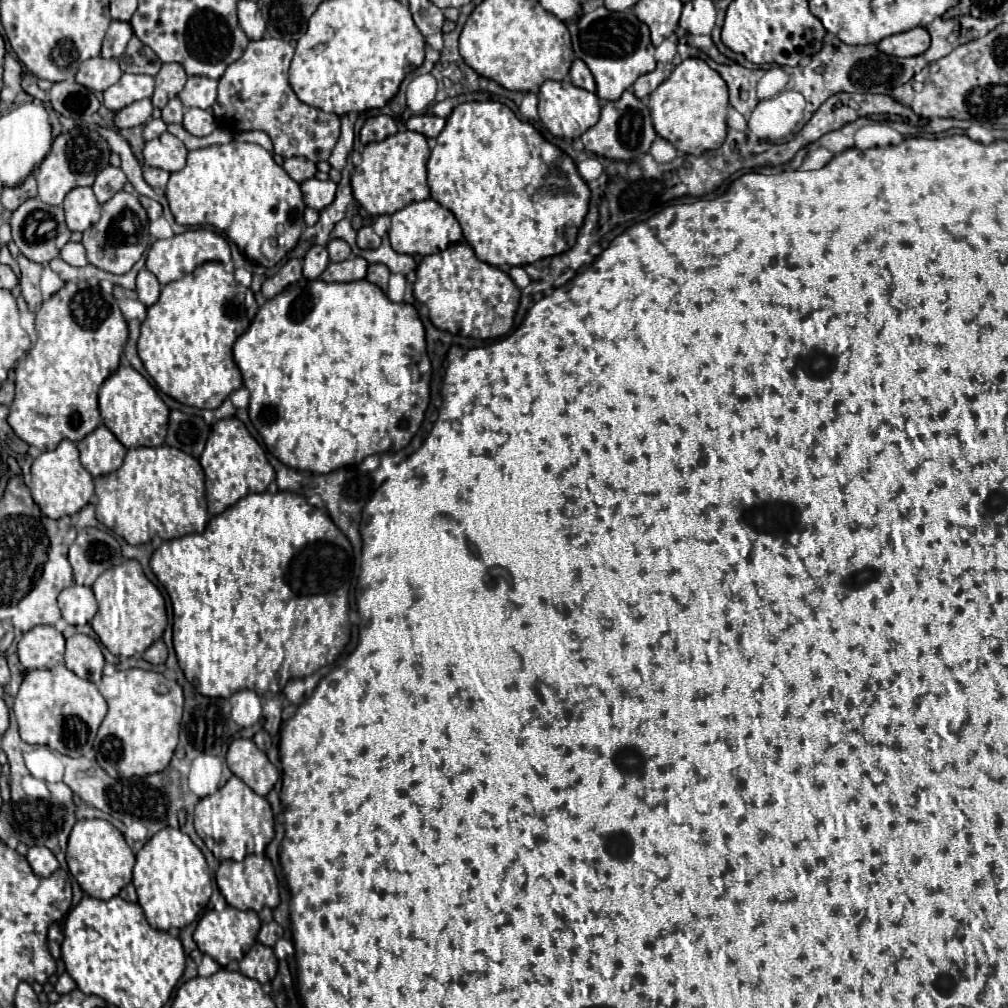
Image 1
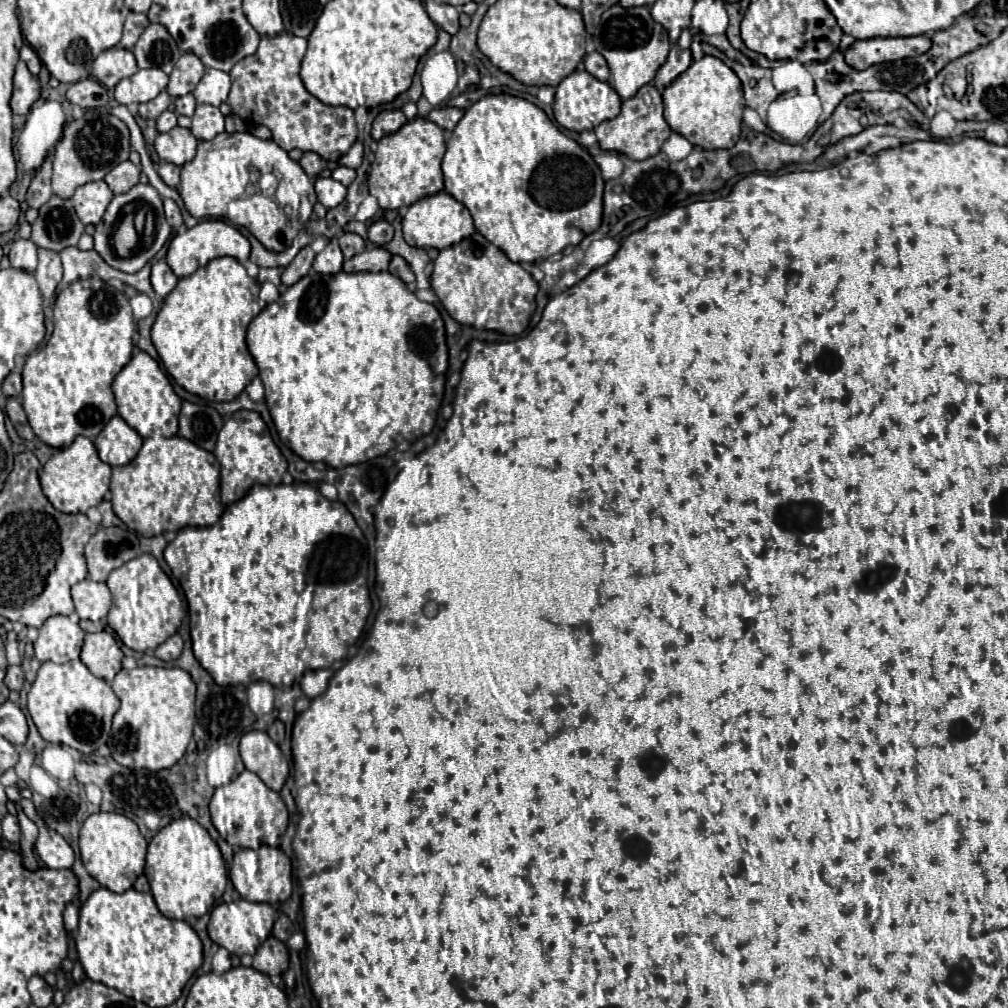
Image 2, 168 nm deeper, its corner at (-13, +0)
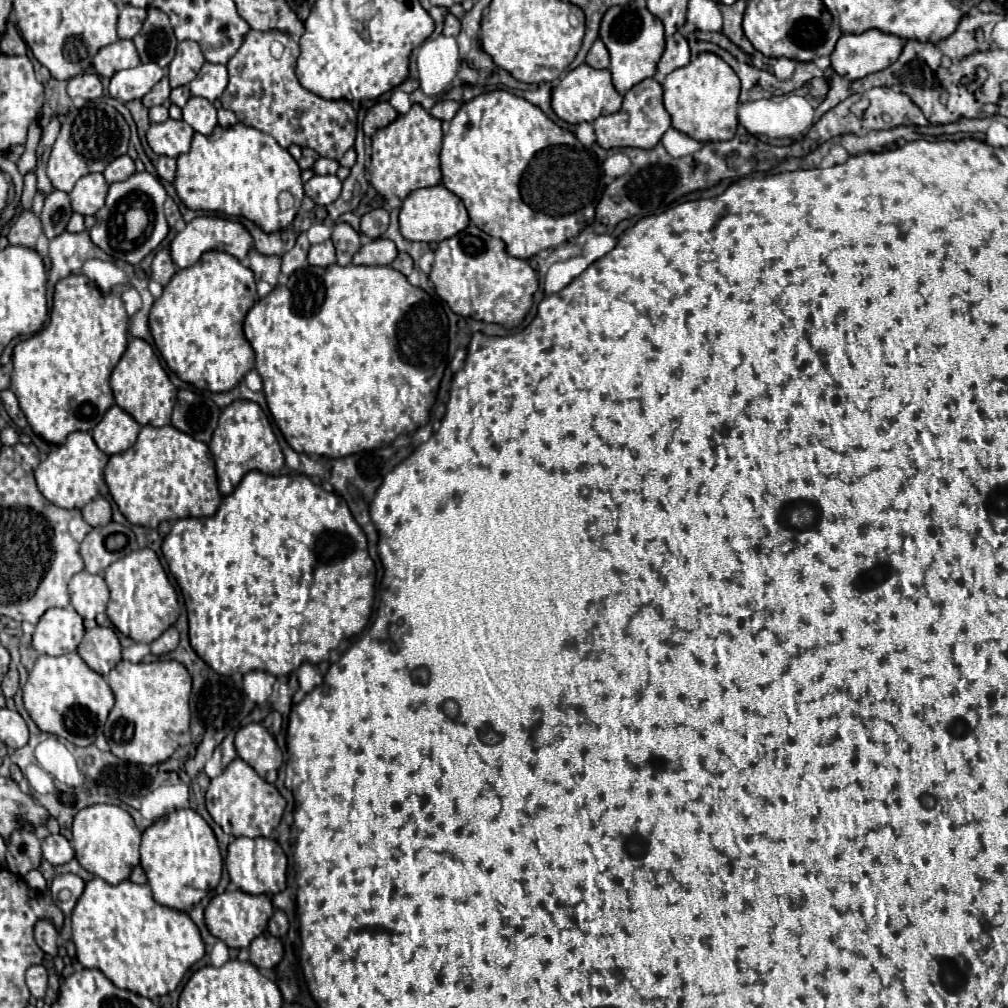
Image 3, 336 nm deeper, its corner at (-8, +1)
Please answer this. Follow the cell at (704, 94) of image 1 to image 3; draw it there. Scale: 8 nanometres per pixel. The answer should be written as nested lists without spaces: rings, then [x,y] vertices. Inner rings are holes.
[[[703,52],[687,66],[673,70],[665,82],[665,110],[671,116],[673,128],[699,142],[723,142],[737,132],[737,106],[739,106],[740,80],[733,68],[717,54]]]

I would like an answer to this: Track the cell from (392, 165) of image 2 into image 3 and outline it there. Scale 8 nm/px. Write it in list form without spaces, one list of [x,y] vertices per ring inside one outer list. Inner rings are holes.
[[[413,104],[407,114],[399,114],[389,126],[377,130],[371,152],[371,186],[389,200],[391,196],[407,198],[413,190],[425,186],[441,184],[441,168],[439,168],[439,152],[441,152],[441,120],[433,118],[421,104]]]

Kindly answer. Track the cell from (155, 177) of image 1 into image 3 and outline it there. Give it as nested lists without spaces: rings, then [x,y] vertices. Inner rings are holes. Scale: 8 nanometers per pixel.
[[[159,156],[157,164],[155,164],[155,170],[157,170],[159,178],[163,178],[167,182],[173,182],[173,178],[175,178],[175,158]]]

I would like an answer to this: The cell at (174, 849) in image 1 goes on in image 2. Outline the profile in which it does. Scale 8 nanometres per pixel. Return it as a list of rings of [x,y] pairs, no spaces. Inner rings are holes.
[[[184,817],[162,827],[148,843],[144,875],[150,879],[154,901],[162,915],[178,921],[192,921],[208,913],[222,897],[228,881],[226,865],[218,845],[198,821]]]

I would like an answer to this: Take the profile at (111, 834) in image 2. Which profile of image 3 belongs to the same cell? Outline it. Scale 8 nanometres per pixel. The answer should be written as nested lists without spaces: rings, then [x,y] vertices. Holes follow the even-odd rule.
[[[93,804],[79,810],[73,818],[73,850],[79,864],[93,876],[109,884],[119,884],[129,878],[131,870],[139,864],[141,832],[137,830],[129,812],[113,804]]]

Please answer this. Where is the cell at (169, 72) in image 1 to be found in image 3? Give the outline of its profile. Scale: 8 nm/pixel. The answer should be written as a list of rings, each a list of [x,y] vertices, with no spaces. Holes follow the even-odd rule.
[[[193,40],[179,42],[177,54],[169,64],[169,82],[171,82],[171,86],[177,88],[177,86],[189,84],[197,76],[197,72],[201,70],[203,64],[205,64],[205,56],[203,56],[197,42],[193,42]]]

